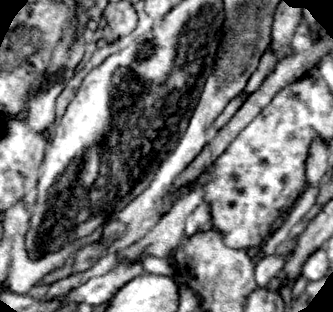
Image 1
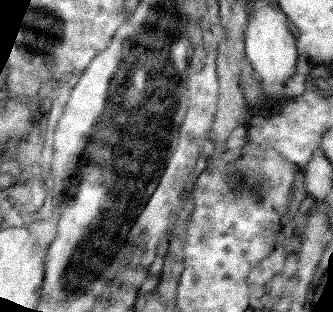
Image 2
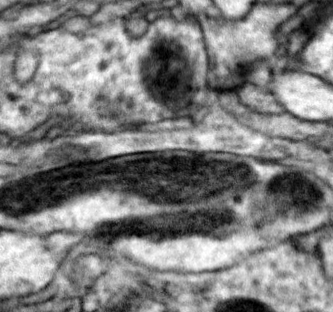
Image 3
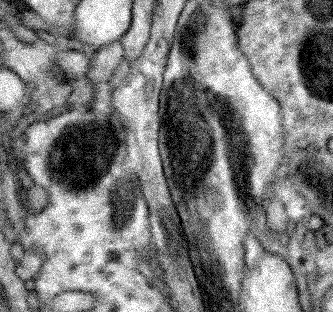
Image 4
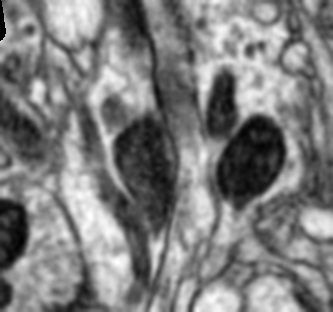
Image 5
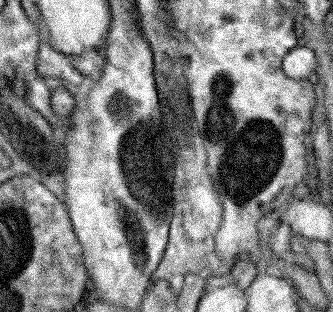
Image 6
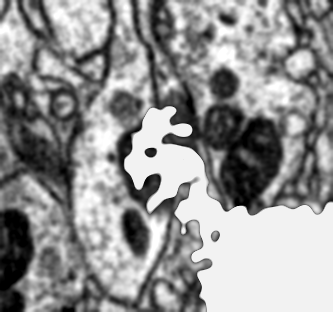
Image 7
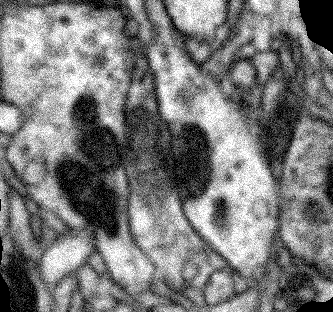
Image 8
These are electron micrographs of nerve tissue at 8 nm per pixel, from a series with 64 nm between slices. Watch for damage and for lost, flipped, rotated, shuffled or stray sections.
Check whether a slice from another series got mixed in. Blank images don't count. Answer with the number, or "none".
none

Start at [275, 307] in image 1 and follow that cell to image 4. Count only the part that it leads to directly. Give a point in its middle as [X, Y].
[3, 90]

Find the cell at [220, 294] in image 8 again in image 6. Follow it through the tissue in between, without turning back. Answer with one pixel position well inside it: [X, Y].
[165, 290]

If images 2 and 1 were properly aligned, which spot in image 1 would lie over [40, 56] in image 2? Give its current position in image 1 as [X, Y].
[12, 112]

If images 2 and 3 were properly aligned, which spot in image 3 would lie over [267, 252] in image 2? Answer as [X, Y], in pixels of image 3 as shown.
[118, 23]

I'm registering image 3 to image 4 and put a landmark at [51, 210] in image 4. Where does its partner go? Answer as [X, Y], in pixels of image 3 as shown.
[126, 39]

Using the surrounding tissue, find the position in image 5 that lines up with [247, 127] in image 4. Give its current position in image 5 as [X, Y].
[86, 178]

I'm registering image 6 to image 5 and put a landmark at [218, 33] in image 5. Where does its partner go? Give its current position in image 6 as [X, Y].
[216, 39]

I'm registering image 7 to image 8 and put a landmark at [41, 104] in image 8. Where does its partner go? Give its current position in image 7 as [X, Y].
[264, 63]

